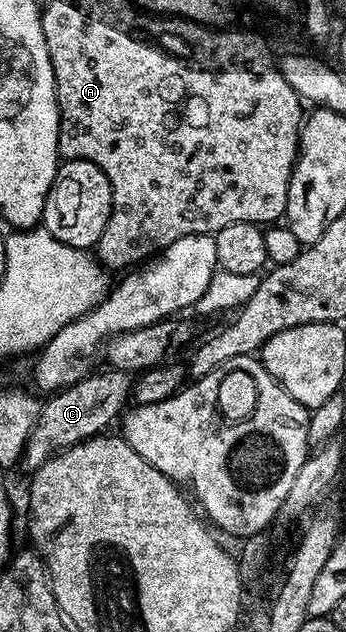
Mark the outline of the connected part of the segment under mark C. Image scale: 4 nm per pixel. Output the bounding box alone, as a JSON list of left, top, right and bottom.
[19,368,134,472]

